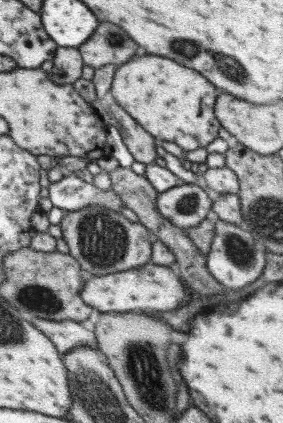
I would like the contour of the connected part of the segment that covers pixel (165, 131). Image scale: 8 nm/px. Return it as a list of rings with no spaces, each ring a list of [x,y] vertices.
[[[132,56],[128,62],[118,65],[115,70],[111,87],[109,88],[114,100],[134,118],[148,134],[160,142],[174,142],[183,151],[190,152],[196,148],[205,148],[217,137],[219,122],[213,113],[216,88],[206,82],[206,78],[198,76],[198,72],[190,68],[182,68],[172,60],[160,56]]]

